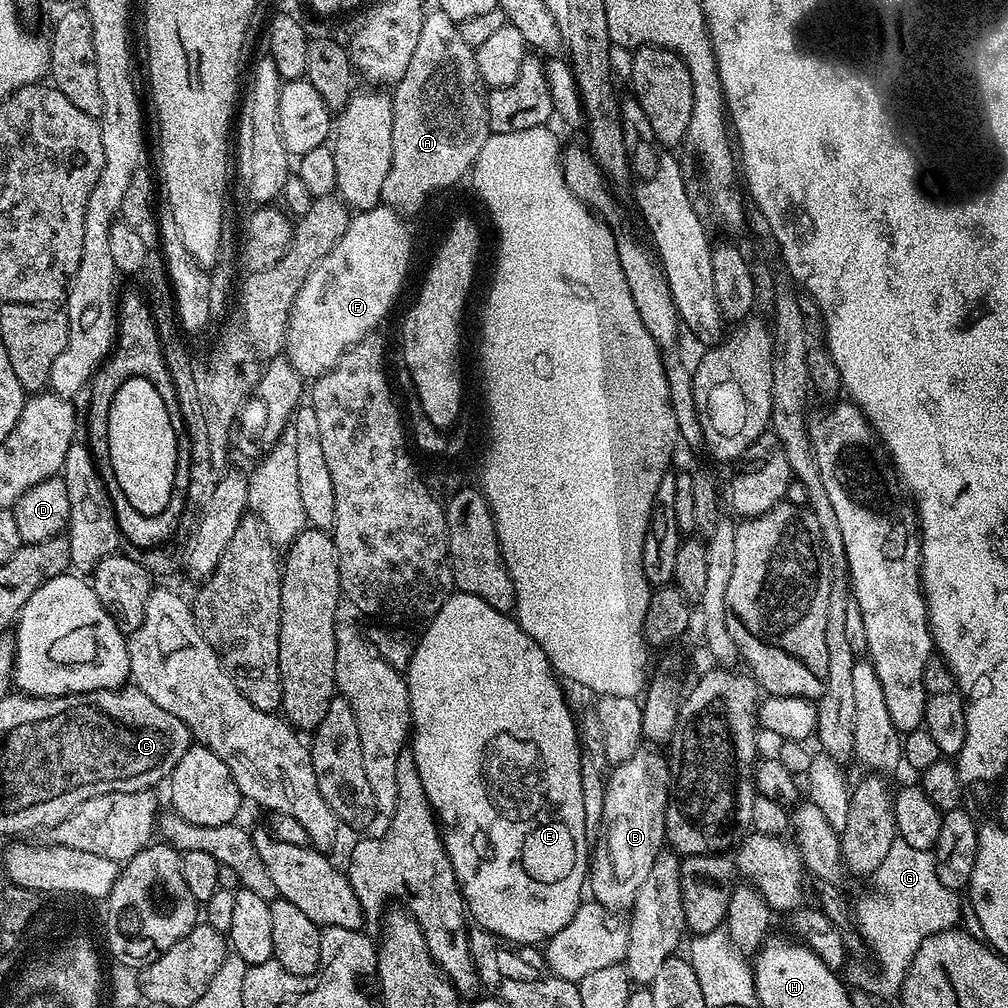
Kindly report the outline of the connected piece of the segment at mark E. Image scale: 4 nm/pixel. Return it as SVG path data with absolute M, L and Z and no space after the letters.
M457 591L449 596L442 610L438 610L438 614L427 621L425 628L428 629L421 634L420 640L418 636L415 641L406 669L408 701L412 711L410 747L418 766L418 778L422 778L426 798L436 813L440 841L454 866L460 892L464 895L467 915L471 919L473 916L483 931L493 932L501 940L507 940L513 945L543 945L551 936L558 934L558 930L562 930L562 926L566 926L580 909L580 895L583 892L585 895L590 867L590 841L586 834L586 818L582 814L582 749L577 721L574 716L572 720L572 712L564 701L561 681L552 667L551 659L509 613L494 610L494 606L482 602L482 598L474 598L474 594Z

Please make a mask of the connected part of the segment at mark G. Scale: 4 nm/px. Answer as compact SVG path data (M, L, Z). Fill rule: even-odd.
M899 838L891 844L882 865L873 873L872 882L874 893L855 905L854 919L865 947L872 949L879 974L870 979L868 973L862 972L857 983L875 999L894 1000L900 995L905 974L918 946L933 934L959 923L959 895L955 889L943 886L939 881L933 851L916 850Z

